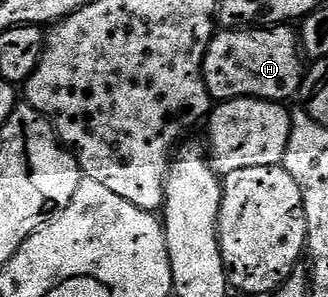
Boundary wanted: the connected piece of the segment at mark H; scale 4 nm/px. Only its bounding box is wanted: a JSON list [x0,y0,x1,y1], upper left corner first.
[203,25,305,103]

